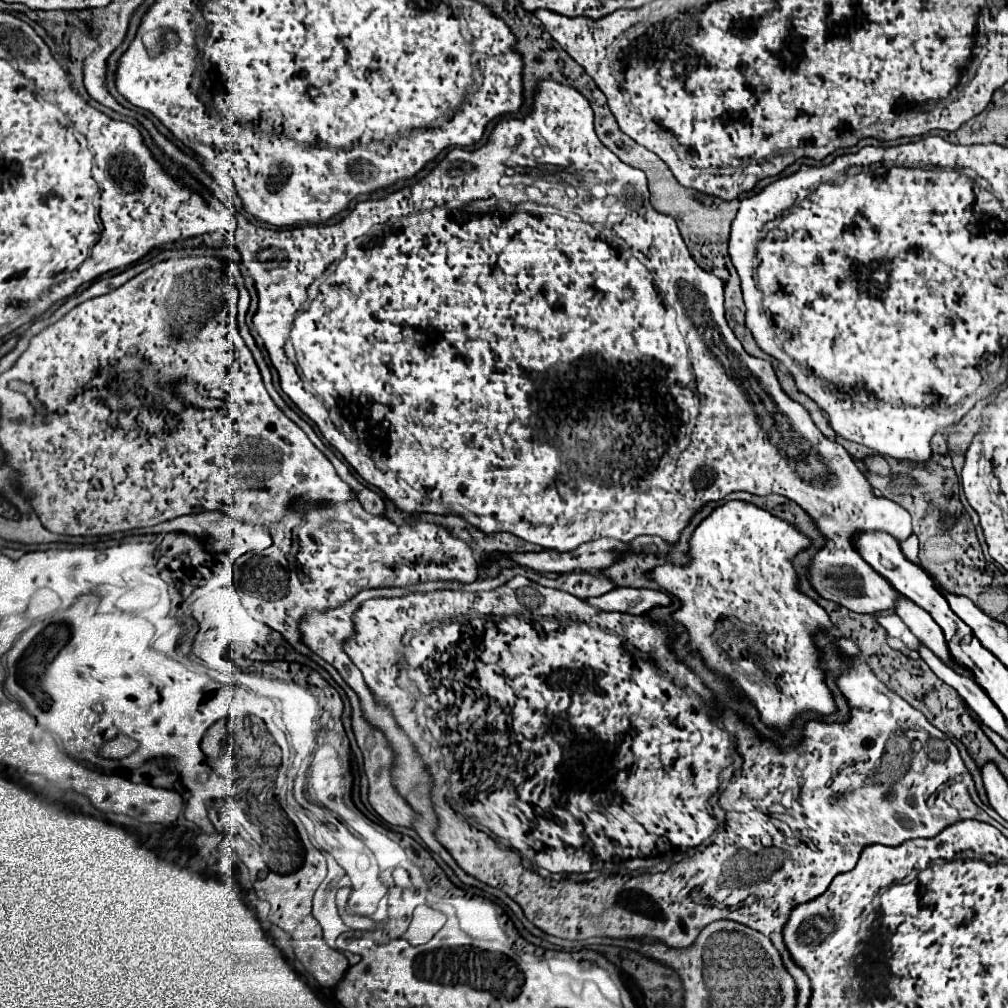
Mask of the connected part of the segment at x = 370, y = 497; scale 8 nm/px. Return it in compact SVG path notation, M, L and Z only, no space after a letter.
M343 465L343 481L351 485L351 489L355 491L355 495L359 495L361 505L363 505L369 513L373 513L373 515L383 515L383 513L385 513L385 501L383 501L383 497L381 497L379 493L371 491L371 489L367 489L365 485L361 485L361 483L351 475L351 471L347 469L347 465Z

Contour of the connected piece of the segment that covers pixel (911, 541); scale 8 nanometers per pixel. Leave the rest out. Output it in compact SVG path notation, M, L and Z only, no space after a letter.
M911 535L909 539L901 541L899 545L901 545L903 555L905 555L911 563L915 563L915 565L919 565L919 567L921 567L921 561L919 561L919 541L917 541L917 537L915 537L915 535Z

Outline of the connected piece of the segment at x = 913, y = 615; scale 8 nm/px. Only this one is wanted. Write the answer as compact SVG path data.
M903 597L895 601L893 611L901 617L901 621L911 629L911 633L921 643L925 643L935 655L939 655L941 661L945 661L947 665L951 663L951 659L947 659L947 645L943 633L939 631L939 625L931 619L931 615L927 615L927 611L923 611L921 607Z

